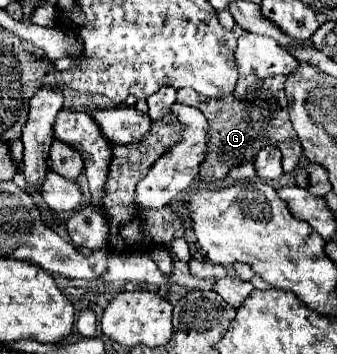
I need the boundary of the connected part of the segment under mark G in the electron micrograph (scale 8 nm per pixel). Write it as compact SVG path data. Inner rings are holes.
M265 77L261 81L255 81L243 99L237 99L233 93L225 97L209 99L193 89L177 89L177 103L185 103L195 109L201 109L201 113L209 121L207 151L205 151L205 159L201 161L199 179L197 179L199 185L225 179L229 169L253 161L265 145L273 145L281 151L285 173L291 173L299 165L301 145L289 121L287 97L283 85L285 85L285 77Z

